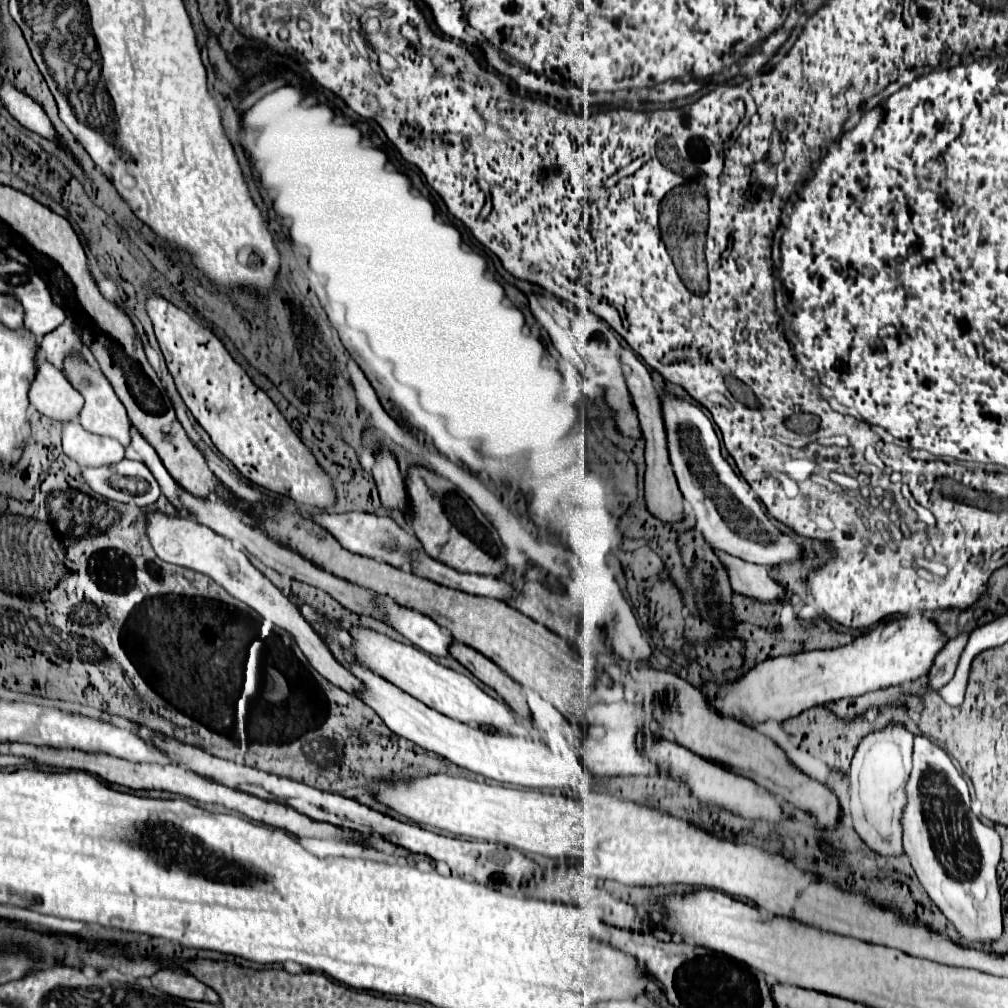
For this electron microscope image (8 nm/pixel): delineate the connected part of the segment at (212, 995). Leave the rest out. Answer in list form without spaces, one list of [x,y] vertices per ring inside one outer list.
[[[161,970],[151,976],[151,982],[155,984],[155,988],[159,988],[171,996],[177,996],[177,998],[203,1000],[203,1002],[213,1002],[213,1004],[219,1000],[219,994],[213,988],[205,986],[203,982],[199,982],[193,976],[179,976],[179,974]]]

